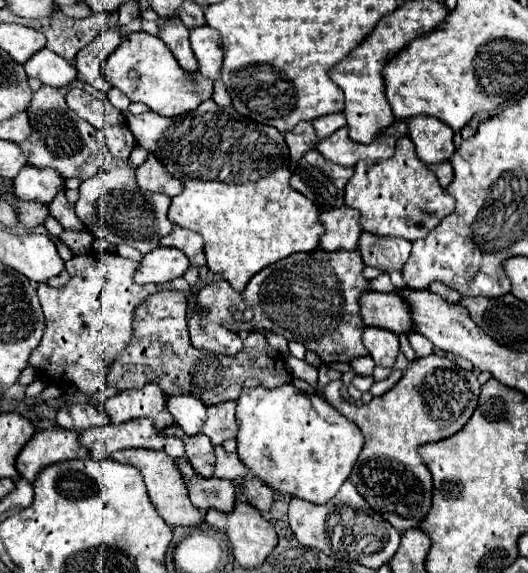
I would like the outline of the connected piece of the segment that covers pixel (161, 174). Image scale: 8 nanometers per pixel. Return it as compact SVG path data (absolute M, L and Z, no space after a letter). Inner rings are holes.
M151 152L147 160L135 170L139 188L147 192L163 192L167 196L177 196L183 188L183 182L167 172L165 164Z

